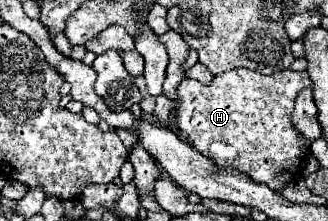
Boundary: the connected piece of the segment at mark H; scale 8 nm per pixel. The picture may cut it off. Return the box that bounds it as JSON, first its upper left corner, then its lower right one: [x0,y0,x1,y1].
[178,68,308,192]

